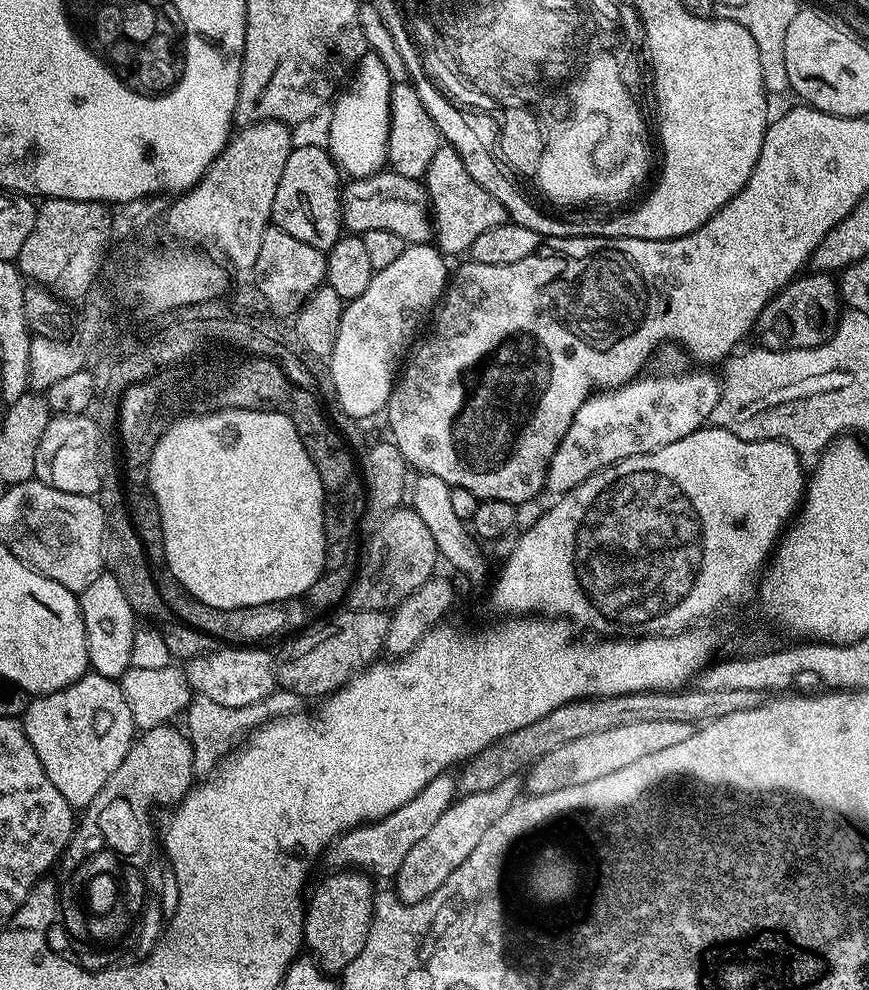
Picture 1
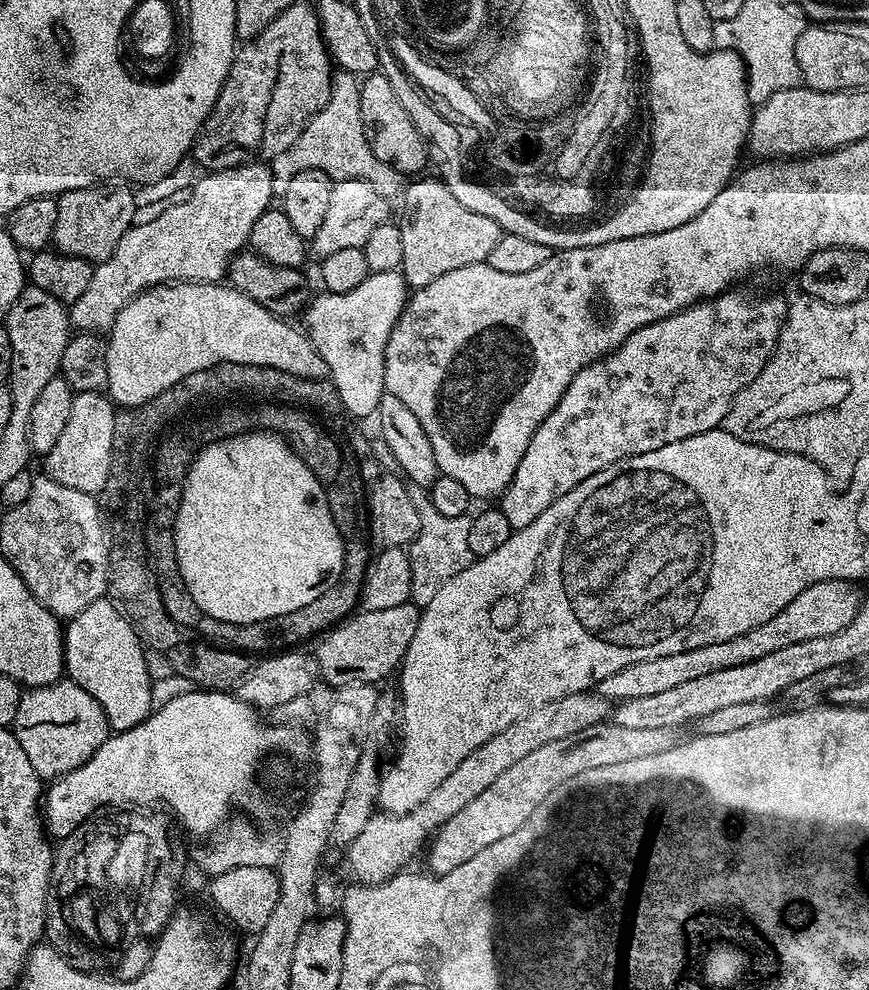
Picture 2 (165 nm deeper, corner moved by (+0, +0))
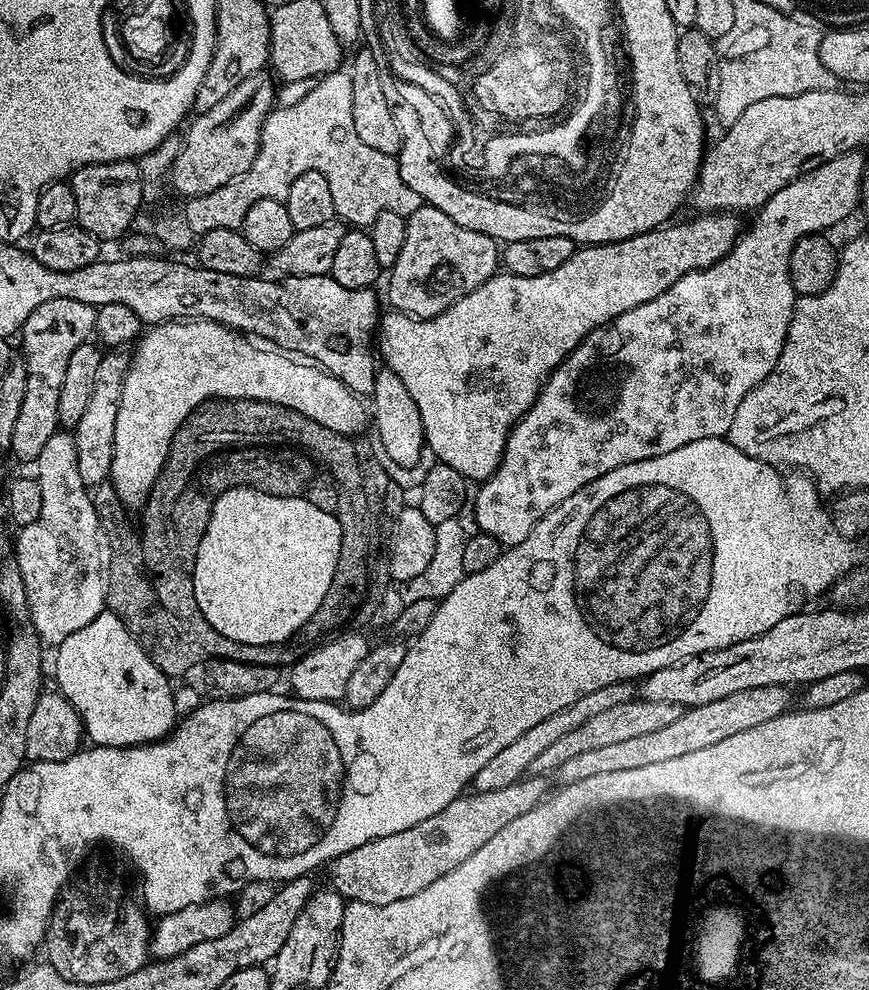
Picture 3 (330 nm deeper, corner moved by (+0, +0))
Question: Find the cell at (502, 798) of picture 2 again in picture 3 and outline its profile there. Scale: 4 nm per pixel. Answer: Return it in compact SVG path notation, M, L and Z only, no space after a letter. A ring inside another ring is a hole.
M785 685L755 686L754 689L735 691L726 698L714 702L685 707L682 718L670 722L662 729L654 730L654 734L641 734L629 738L626 742L617 742L610 746L601 746L599 750L586 750L583 754L574 754L567 762L562 762L558 769L561 785L582 782L582 778L594 778L598 774L614 774L618 770L638 770L642 766L654 766L658 762L674 762L684 760L686 754L695 754L698 750L706 750L706 746L715 746L733 734L743 734L753 726L762 726L762 722L770 722L770 718L778 718L789 711L794 696L791 696Z

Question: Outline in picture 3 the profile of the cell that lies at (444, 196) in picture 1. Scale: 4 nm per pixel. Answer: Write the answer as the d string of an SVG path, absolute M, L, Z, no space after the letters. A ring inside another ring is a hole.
M425 203L406 219L406 243L387 273L388 300L395 311L418 320L432 319L497 275L502 252L494 238L458 226L454 218Z

